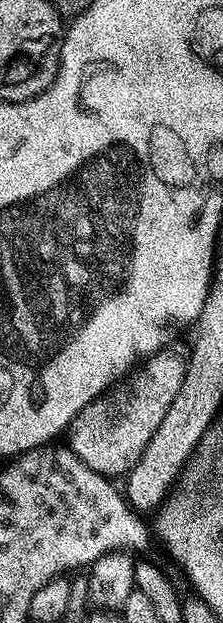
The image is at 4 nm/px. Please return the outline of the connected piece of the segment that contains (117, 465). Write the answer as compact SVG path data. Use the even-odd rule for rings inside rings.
M163 351L145 358L141 367L88 403L88 407L80 410L70 424L68 448L85 465L92 467L92 471L118 479L129 473L140 455L144 455L148 439L152 439L156 427L160 427L168 407L172 407L172 399L176 399L180 391L180 383L184 383L186 361L170 352Z

